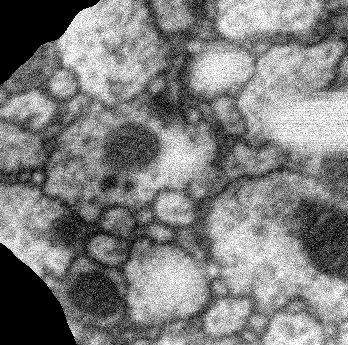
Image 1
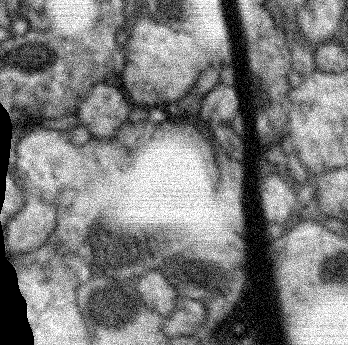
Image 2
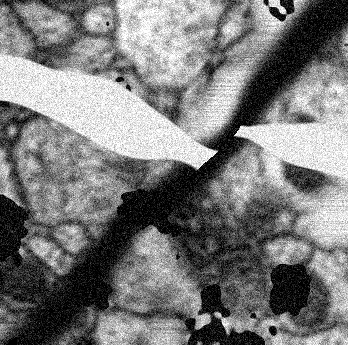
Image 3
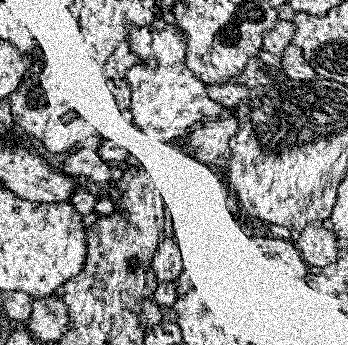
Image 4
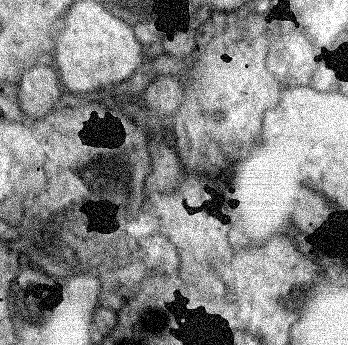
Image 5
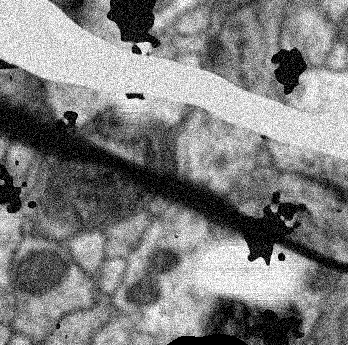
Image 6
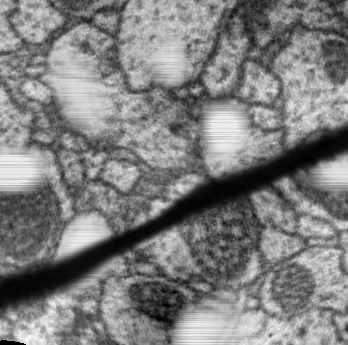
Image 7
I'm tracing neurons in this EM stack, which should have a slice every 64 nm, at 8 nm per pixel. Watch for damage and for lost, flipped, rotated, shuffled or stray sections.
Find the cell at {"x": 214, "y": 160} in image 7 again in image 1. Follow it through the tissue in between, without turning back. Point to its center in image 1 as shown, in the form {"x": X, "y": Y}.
{"x": 286, "y": 75}

